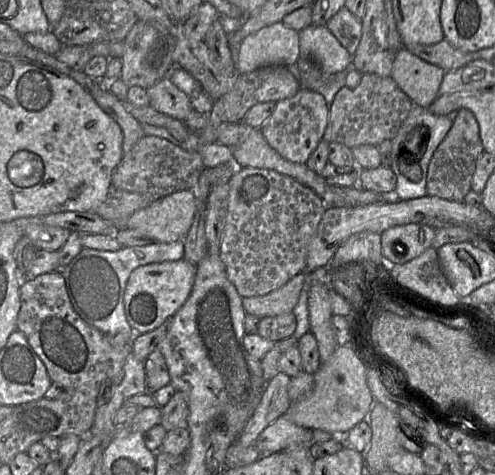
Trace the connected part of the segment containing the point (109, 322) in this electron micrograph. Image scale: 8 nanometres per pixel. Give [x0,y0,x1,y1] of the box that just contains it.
[59,240,183,341]

